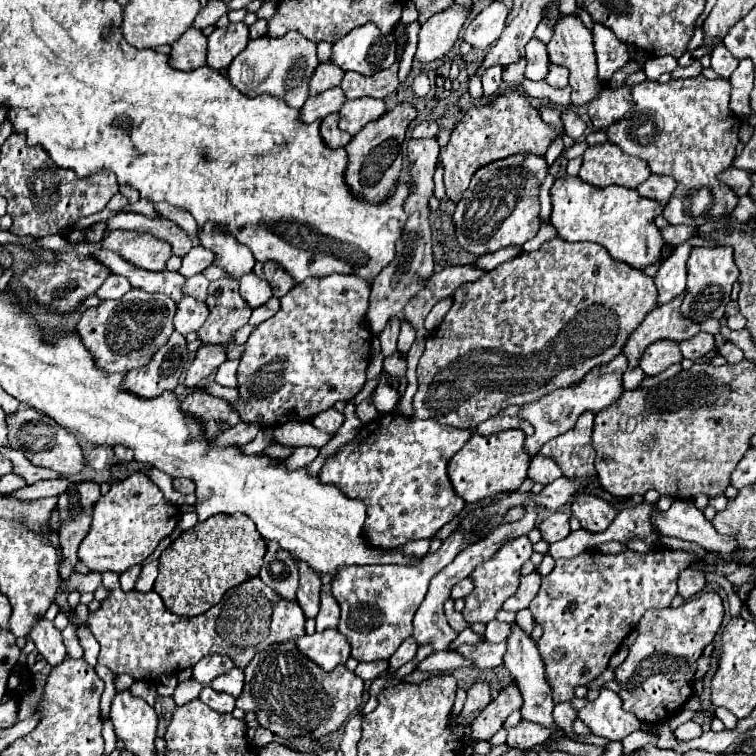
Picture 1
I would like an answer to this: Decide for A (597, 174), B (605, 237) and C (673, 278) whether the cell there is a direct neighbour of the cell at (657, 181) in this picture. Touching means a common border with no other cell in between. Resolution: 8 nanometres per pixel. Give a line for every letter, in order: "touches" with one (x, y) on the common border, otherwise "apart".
A: touches (643, 181)
B: touches (648, 197)
C: apart

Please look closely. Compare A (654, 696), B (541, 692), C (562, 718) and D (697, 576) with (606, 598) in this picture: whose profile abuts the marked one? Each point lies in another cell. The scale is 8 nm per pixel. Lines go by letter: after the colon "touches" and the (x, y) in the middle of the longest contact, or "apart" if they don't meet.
A: touches (648, 609)
B: touches (544, 672)
C: touches (562, 702)
D: touches (677, 578)

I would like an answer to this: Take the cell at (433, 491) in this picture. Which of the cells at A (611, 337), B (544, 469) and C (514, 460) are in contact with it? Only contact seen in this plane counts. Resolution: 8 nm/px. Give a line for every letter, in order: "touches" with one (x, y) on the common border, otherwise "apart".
A: touches (441, 424)
B: apart
C: touches (449, 476)

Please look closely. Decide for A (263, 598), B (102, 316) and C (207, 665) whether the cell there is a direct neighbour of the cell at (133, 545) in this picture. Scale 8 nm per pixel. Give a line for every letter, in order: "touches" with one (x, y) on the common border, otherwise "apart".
A: touches (111, 571)
B: apart
C: apart

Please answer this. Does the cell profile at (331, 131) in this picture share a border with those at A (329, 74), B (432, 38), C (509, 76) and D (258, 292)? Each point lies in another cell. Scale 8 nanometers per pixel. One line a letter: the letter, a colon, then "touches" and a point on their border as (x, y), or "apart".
A: apart
B: apart
C: apart
D: apart

